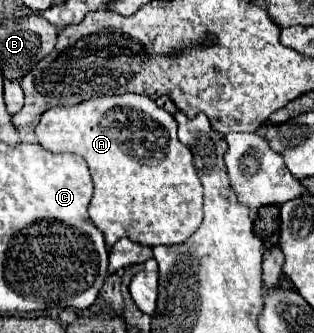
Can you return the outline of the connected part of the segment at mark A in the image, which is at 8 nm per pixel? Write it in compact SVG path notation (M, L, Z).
M122 94L92 98L70 108L56 106L42 114L34 132L44 150L54 154L72 152L88 162L94 182L94 196L88 212L94 226L104 234L108 246L116 244L124 236L142 246L182 244L198 224L202 224L202 184L192 164L192 152L180 144L174 116L156 106L152 98Z

